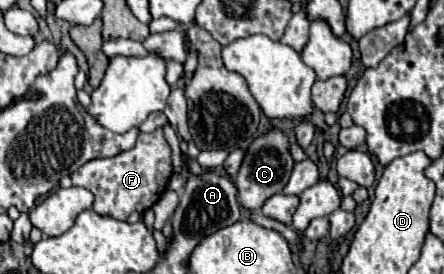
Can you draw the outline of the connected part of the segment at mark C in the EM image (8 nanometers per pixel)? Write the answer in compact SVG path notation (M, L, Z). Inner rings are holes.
M272 129L264 137L256 139L246 149L246 157L238 173L238 197L240 197L242 207L248 211L260 209L272 195L280 193L286 187L292 167L294 167L294 159L290 157L290 151L288 151L288 137L282 131Z

